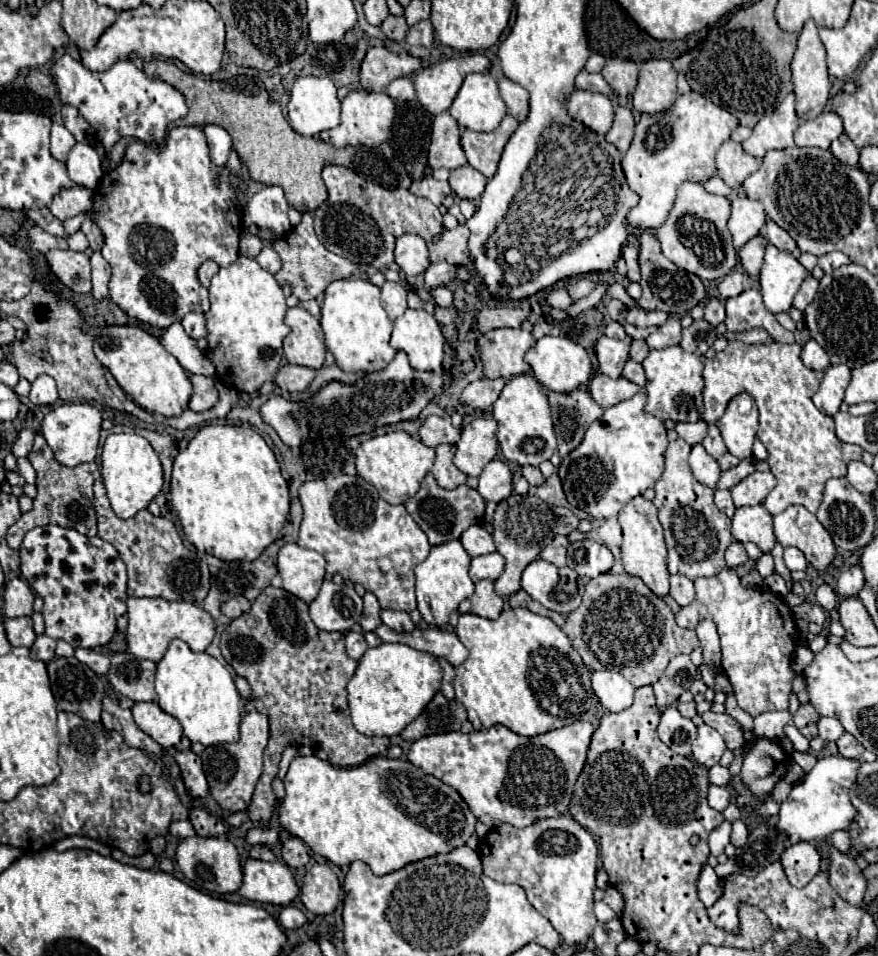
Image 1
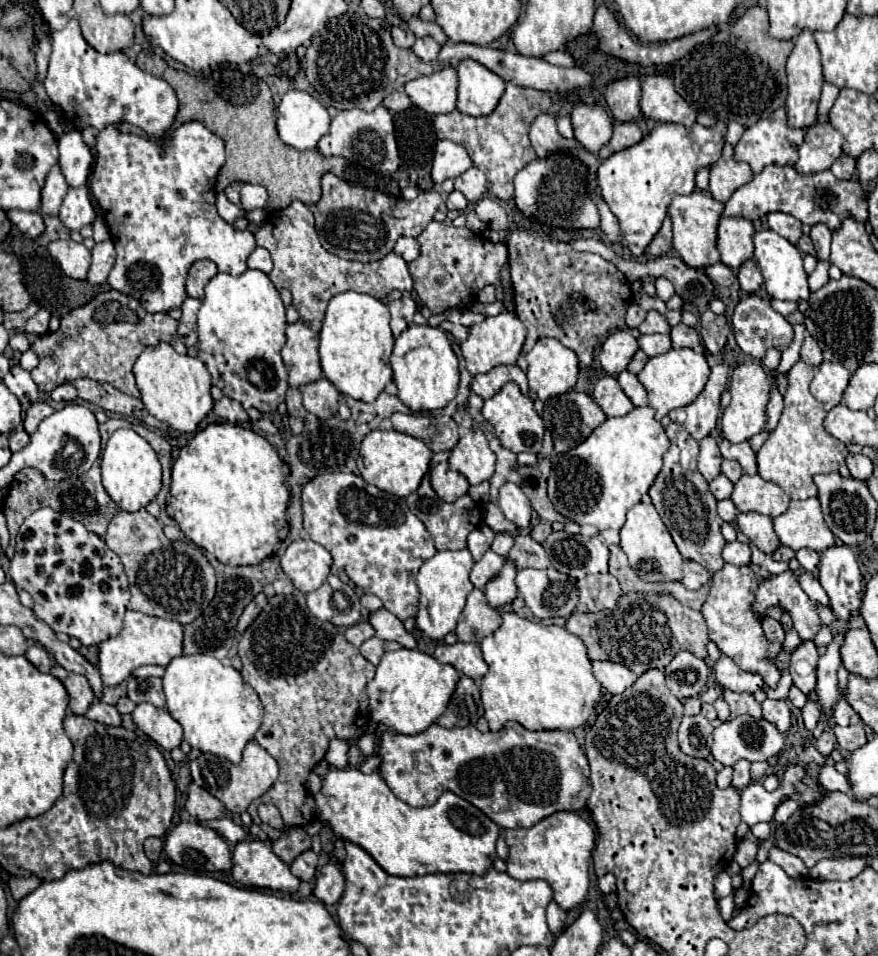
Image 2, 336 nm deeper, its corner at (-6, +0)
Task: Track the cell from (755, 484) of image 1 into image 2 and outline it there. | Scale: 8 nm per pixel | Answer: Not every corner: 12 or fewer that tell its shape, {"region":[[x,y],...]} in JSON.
{"region":[[741,475],[731,501],[743,513],[771,519],[789,497],[761,475]]}

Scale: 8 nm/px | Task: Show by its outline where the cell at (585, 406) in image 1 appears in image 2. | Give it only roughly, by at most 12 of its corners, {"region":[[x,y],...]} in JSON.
{"region":[[585,393],[545,401],[557,453],[583,443],[607,417]]}

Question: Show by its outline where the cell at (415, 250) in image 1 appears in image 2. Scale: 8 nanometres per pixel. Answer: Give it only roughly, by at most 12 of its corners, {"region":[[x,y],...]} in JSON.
{"region":[[401,237],[393,253],[407,263],[419,257],[419,243],[413,237]]}

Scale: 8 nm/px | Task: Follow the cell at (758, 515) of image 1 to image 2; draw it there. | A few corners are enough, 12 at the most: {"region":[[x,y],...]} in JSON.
{"region":[[739,513],[735,523],[767,555],[781,545],[767,515]]}

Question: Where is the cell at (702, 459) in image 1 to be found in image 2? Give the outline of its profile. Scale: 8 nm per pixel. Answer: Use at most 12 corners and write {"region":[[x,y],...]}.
{"region":[[717,439],[699,441],[697,469],[707,481],[721,473]]}

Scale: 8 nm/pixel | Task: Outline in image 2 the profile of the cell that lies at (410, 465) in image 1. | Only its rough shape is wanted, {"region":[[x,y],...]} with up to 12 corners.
{"region":[[375,429],[357,457],[361,477],[407,497],[431,449],[411,435]]}

